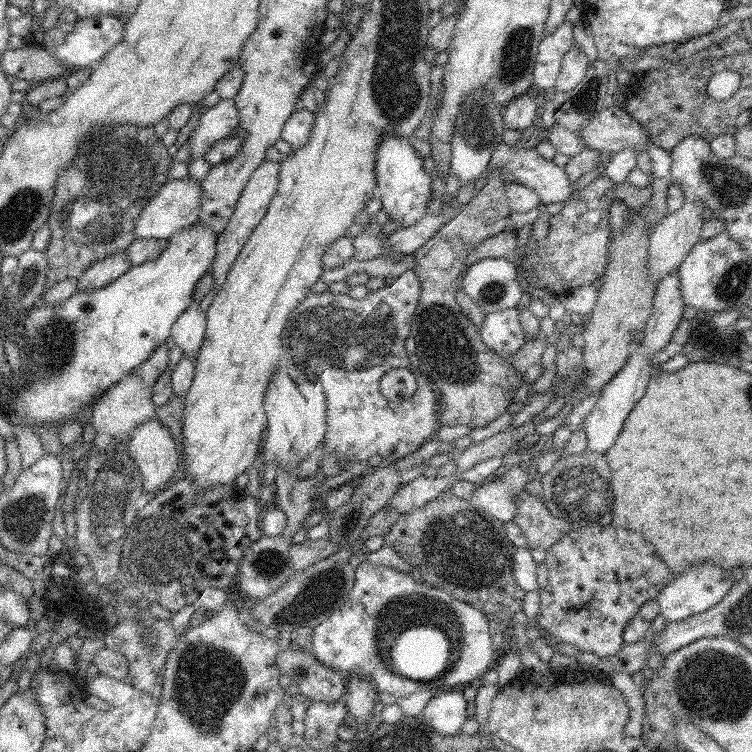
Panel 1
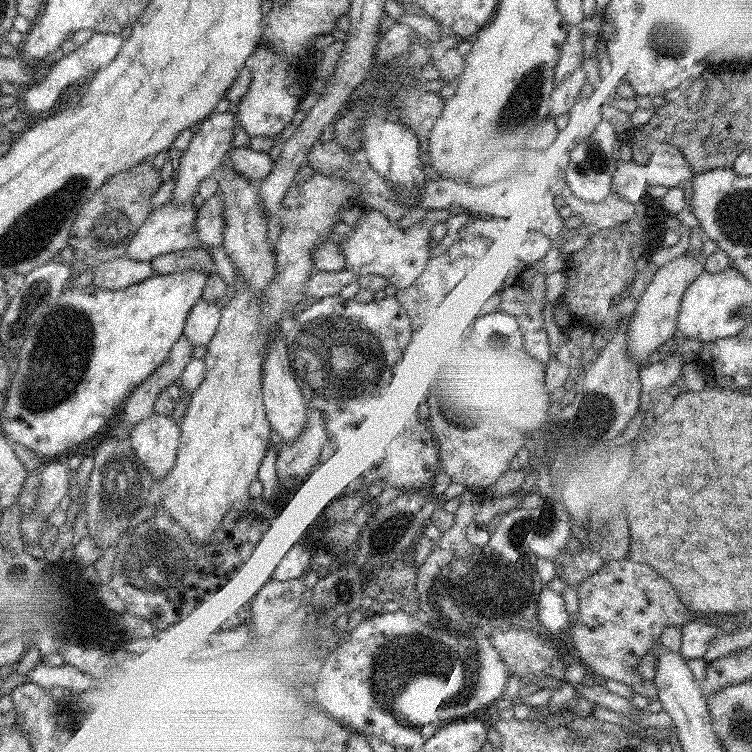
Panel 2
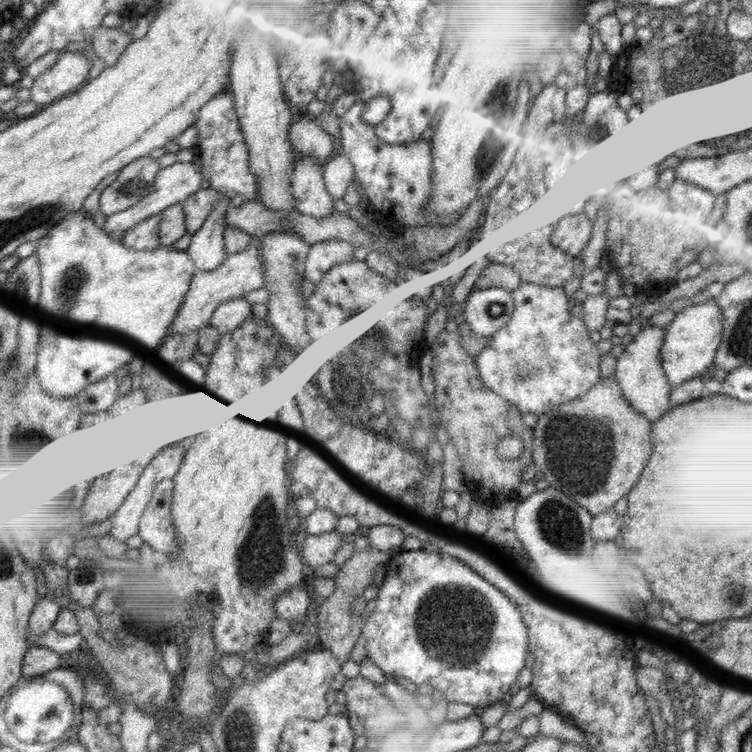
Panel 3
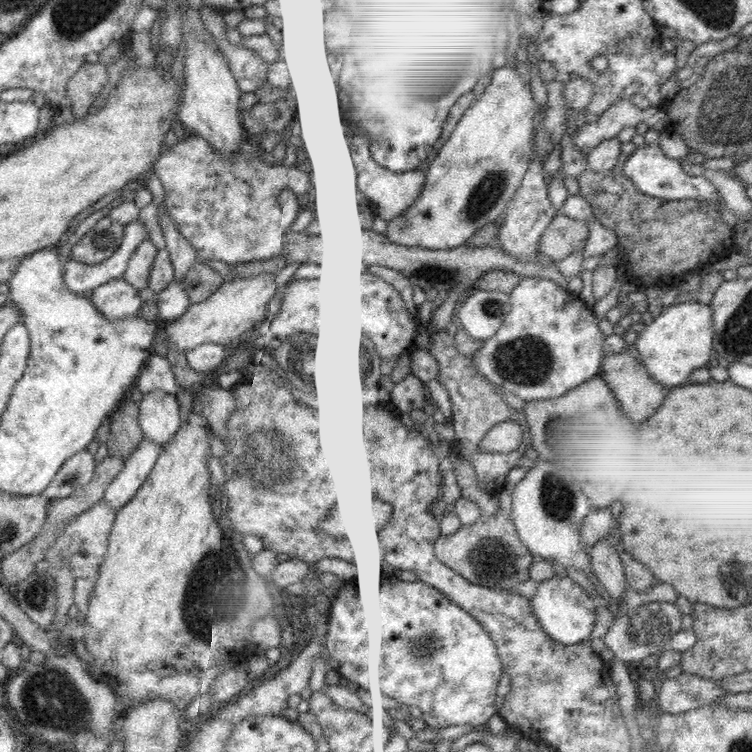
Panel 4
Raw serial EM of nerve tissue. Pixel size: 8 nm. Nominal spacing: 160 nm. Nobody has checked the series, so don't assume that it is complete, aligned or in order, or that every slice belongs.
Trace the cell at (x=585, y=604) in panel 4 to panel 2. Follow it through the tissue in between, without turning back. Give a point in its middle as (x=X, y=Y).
(x=553, y=615)

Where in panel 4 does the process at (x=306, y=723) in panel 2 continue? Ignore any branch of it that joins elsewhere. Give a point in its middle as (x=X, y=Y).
(x=349, y=734)

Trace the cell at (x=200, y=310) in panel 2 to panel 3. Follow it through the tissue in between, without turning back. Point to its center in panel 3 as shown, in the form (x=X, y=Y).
(x=207, y=245)

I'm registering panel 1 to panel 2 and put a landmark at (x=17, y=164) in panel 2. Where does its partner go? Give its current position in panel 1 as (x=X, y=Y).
(x=7, y=155)

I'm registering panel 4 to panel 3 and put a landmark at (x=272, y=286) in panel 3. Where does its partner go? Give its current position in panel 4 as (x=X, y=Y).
(x=237, y=333)

